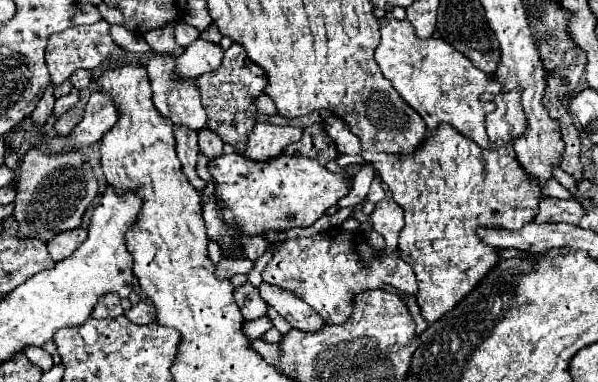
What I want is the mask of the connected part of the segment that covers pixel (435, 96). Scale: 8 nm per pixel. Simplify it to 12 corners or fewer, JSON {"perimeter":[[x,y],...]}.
{"perimeter":[[380,18],[376,62],[428,128],[490,148],[502,86],[446,40]]}

